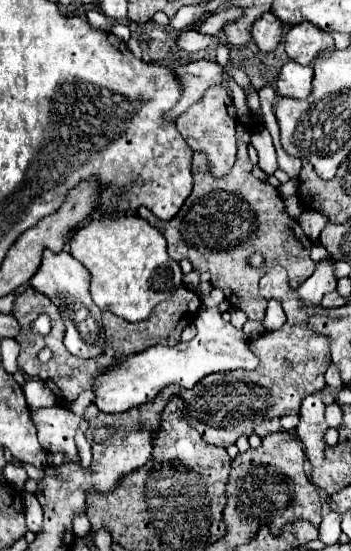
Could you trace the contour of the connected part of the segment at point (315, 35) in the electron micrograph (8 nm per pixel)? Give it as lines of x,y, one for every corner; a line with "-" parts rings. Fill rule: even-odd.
312,22
294,24
288,30
286,42
284,42
284,50
286,50
288,58
292,58
294,62
304,64
304,66
312,64
312,60
318,56
318,52
330,50
330,48
334,48
332,34
320,30

